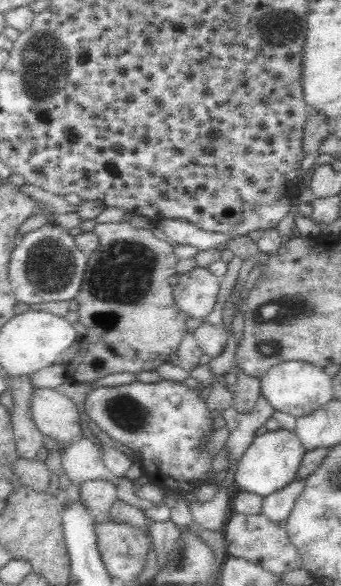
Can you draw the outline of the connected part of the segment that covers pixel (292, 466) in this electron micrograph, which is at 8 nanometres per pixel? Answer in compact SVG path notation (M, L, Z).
M281 428L275 432L261 430L249 449L238 460L237 471L234 475L236 487L241 491L255 493L263 499L295 480L306 452L304 445L294 432Z

